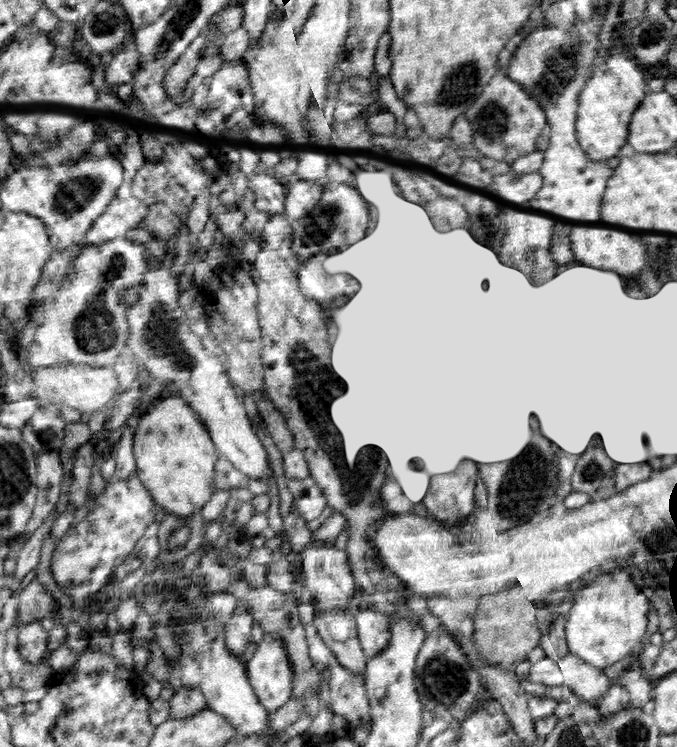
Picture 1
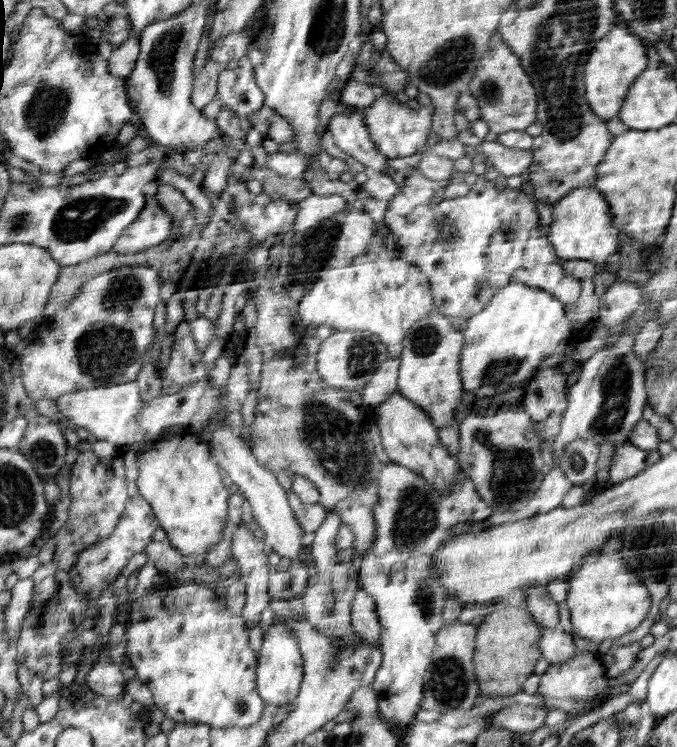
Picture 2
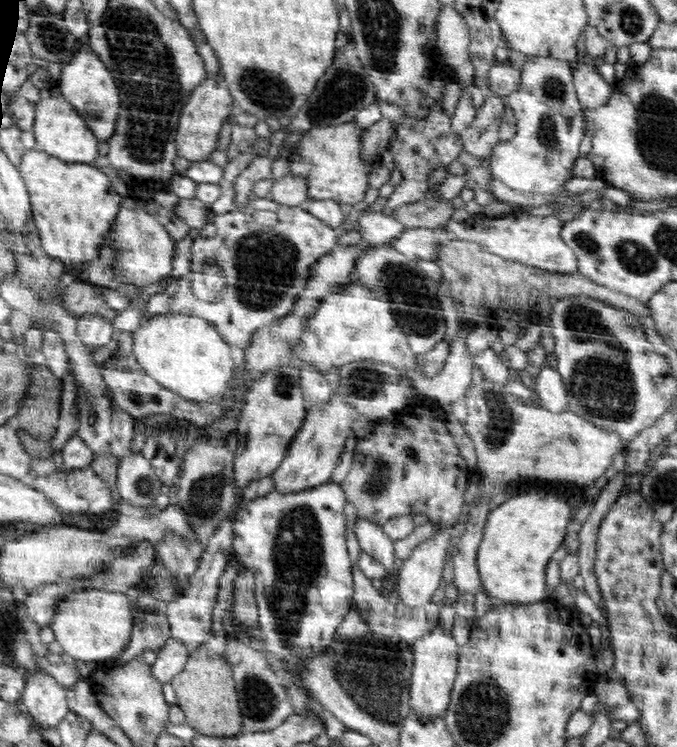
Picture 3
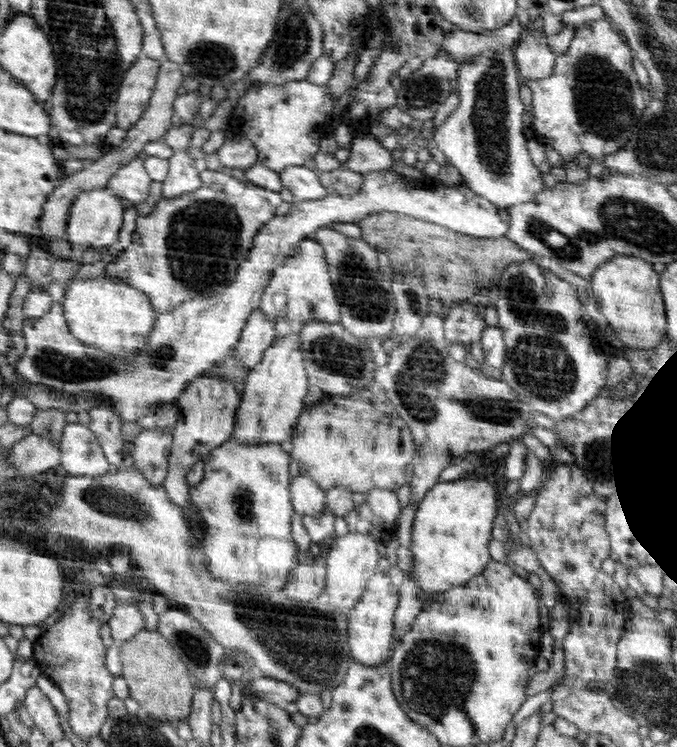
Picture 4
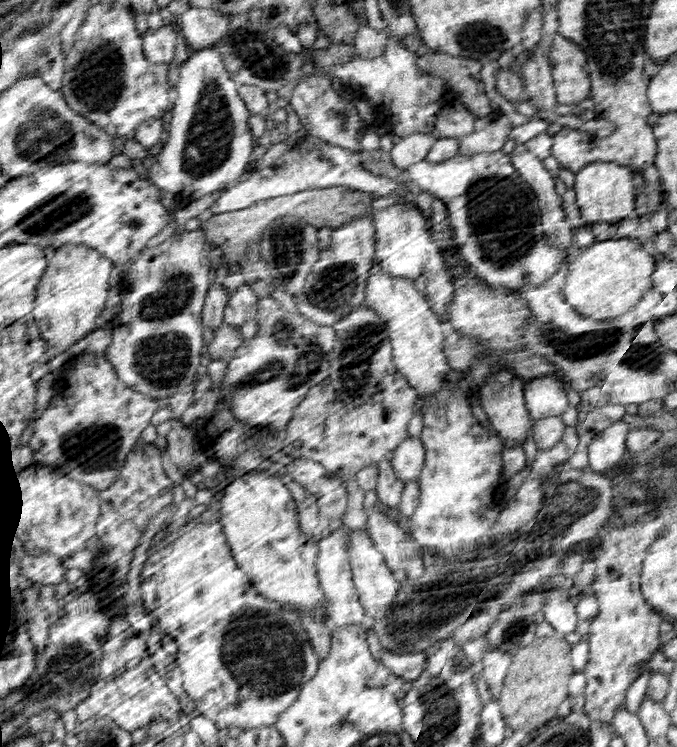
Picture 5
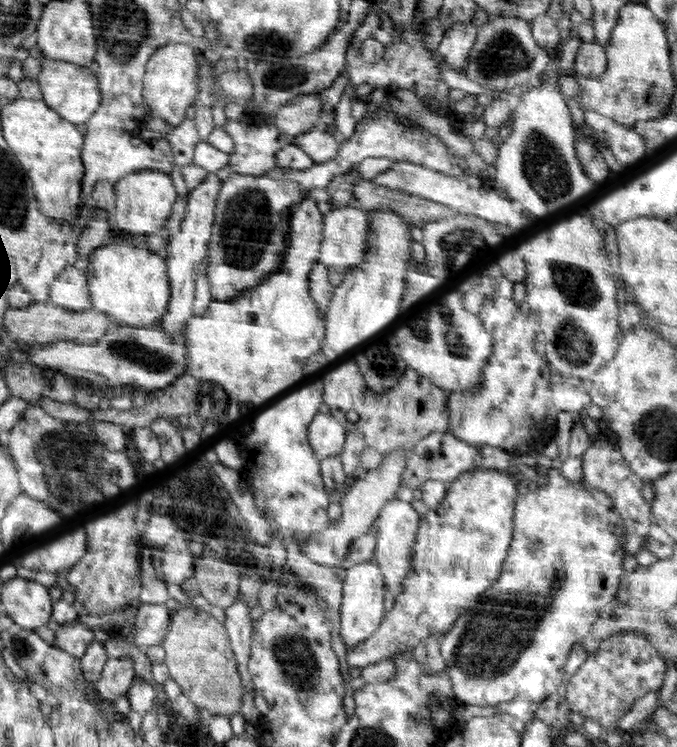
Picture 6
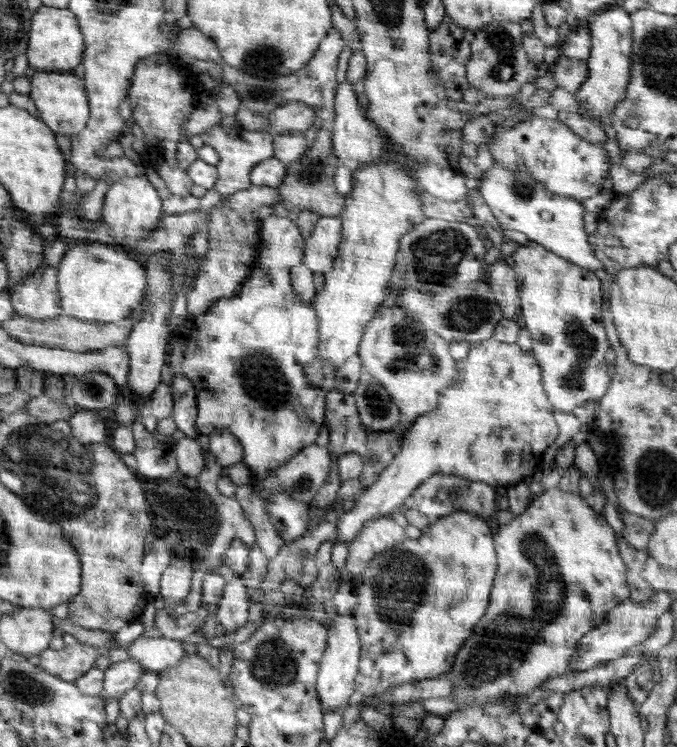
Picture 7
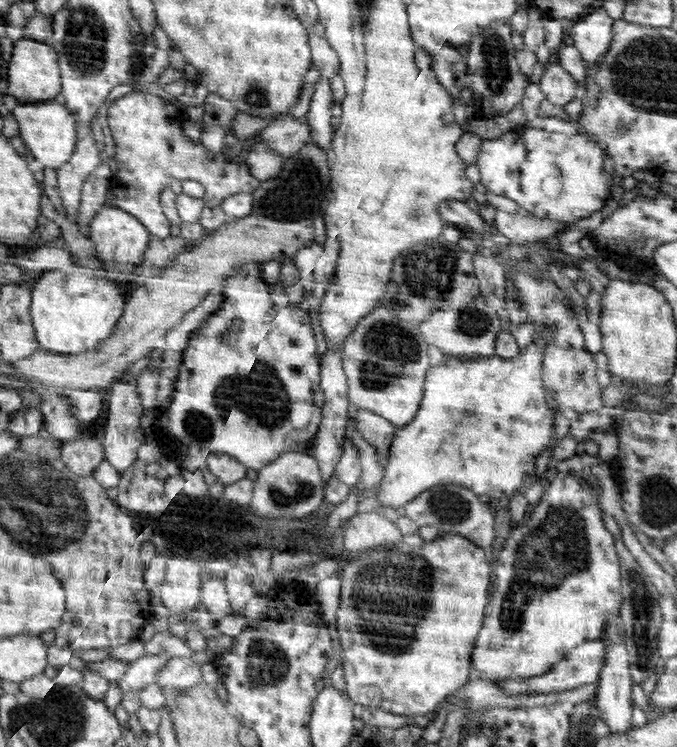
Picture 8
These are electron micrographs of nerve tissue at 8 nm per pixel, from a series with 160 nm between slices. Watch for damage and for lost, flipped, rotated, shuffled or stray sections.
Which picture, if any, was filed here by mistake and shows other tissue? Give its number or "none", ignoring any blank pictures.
none

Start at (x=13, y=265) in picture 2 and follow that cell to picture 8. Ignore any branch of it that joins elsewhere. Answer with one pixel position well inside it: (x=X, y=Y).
(x=637, y=324)

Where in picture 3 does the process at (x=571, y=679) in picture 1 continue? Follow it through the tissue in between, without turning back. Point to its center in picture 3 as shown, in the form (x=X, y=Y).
(x=170, y=660)

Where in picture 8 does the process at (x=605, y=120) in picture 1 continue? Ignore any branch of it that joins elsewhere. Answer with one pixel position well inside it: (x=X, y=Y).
(x=35, y=76)

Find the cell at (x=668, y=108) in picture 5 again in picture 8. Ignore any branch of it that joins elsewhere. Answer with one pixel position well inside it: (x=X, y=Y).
(x=49, y=129)

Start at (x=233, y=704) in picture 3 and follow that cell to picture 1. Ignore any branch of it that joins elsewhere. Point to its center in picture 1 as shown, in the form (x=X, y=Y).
(x=505, y=627)

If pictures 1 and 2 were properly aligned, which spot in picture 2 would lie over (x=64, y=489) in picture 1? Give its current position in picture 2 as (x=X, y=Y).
(x=68, y=505)

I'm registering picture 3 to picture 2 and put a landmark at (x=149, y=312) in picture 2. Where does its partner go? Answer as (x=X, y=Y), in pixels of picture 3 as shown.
(x=563, y=344)

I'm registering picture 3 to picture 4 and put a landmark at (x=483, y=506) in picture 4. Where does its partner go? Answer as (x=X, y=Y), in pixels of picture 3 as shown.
(x=540, y=536)

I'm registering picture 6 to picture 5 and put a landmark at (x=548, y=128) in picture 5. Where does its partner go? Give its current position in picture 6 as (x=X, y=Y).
(x=193, y=137)

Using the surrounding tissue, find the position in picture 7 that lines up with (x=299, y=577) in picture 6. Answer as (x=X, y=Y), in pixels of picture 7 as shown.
(x=285, y=608)

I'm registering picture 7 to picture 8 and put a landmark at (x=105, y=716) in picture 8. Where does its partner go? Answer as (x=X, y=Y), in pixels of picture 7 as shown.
(x=108, y=698)

